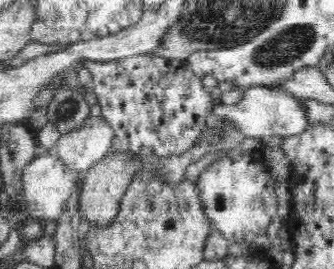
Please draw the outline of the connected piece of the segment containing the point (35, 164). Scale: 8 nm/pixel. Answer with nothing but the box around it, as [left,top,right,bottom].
[21,151,75,219]

